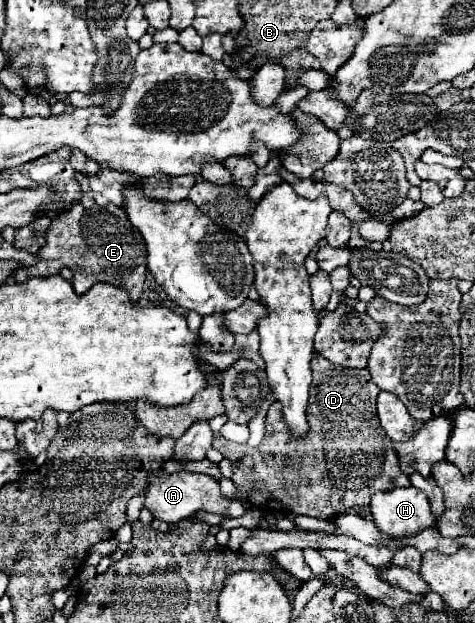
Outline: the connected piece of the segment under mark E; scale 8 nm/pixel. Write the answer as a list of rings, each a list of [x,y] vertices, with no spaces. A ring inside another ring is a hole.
[[[74,203],[70,211],[58,213],[52,217],[52,223],[46,233],[46,245],[38,251],[40,259],[58,259],[64,267],[68,267],[74,277],[72,277],[72,287],[76,293],[86,293],[92,285],[96,283],[110,283],[120,289],[126,289],[130,295],[132,303],[138,303],[142,291],[144,291],[144,281],[146,281],[146,245],[142,245],[142,237],[138,229],[132,227],[128,221],[128,215],[122,207],[116,205],[106,205],[106,207],[84,207],[82,203]]]

